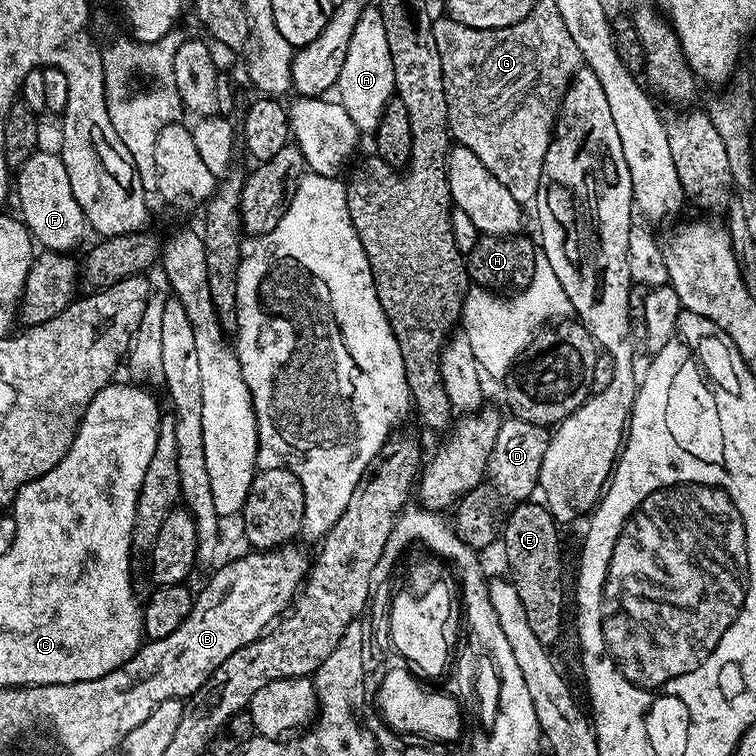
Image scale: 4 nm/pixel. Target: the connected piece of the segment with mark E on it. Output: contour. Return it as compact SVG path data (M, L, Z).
M520 502L507 516L502 524L502 544L504 540L504 556L508 559L508 568L512 585L518 590L518 598L522 598L522 607L526 610L526 619L530 621L530 631L546 646L553 646L560 640L564 630L564 580L560 575L564 572L564 560L560 557L560 532L556 520L543 503Z

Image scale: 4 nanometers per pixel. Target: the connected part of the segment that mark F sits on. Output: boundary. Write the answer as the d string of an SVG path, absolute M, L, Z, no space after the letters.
M38 150L21 166L14 176L14 200L20 203L19 219L28 227L28 235L40 243L41 249L71 253L86 231L82 208L71 193L66 166L55 151Z

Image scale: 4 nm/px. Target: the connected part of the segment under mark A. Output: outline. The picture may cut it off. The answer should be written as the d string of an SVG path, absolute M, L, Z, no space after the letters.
M370 6L358 18L350 46L346 50L346 62L342 62L342 74L338 85L338 103L354 118L354 126L361 134L375 133L384 108L394 99L394 62L390 62L390 45L386 43L386 26L382 26L379 7Z

